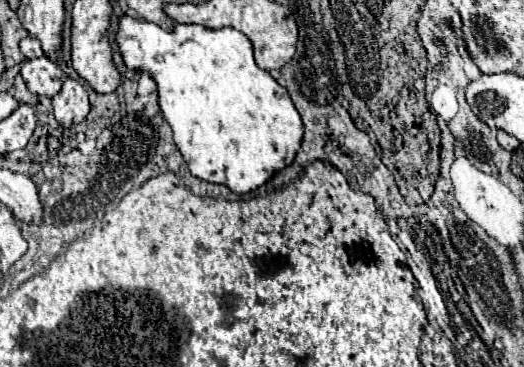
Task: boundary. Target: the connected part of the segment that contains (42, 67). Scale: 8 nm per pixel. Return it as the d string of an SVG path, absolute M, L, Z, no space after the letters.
M45 56L23 62L21 76L31 94L53 98L63 86L63 70Z

